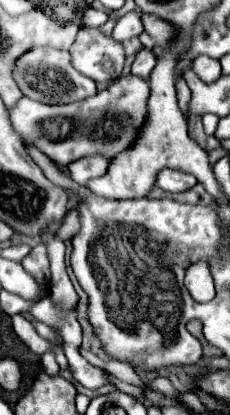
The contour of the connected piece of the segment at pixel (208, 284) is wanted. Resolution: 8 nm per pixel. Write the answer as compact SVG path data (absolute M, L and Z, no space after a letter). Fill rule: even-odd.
M210 260L192 264L186 272L184 284L196 302L212 300L214 298L214 280L212 280L212 272L210 272Z

